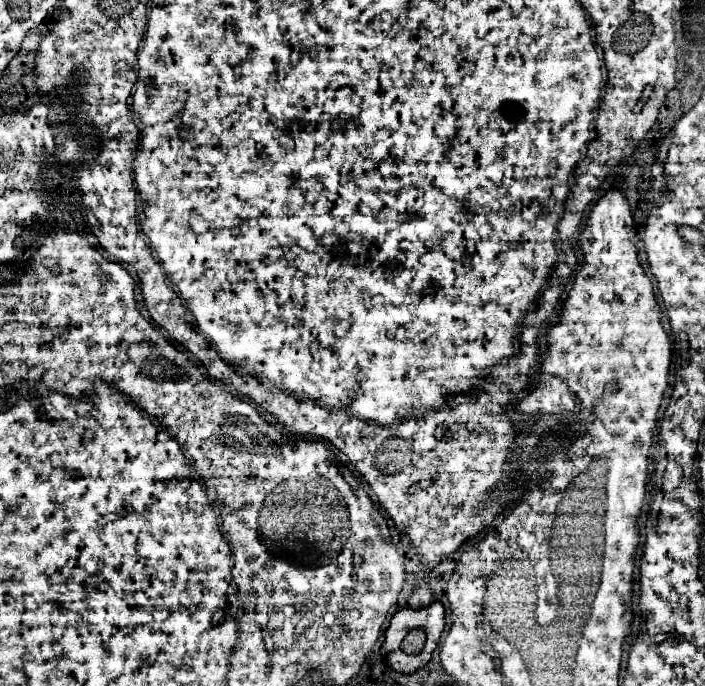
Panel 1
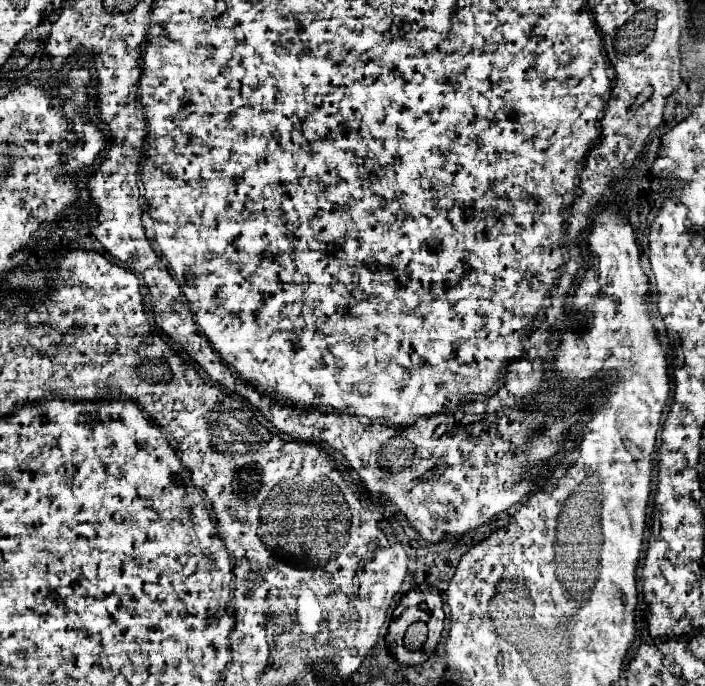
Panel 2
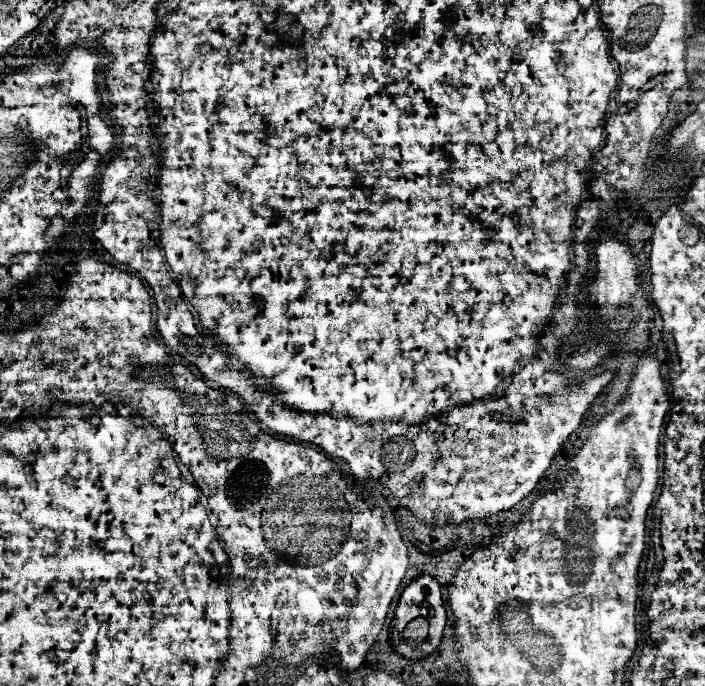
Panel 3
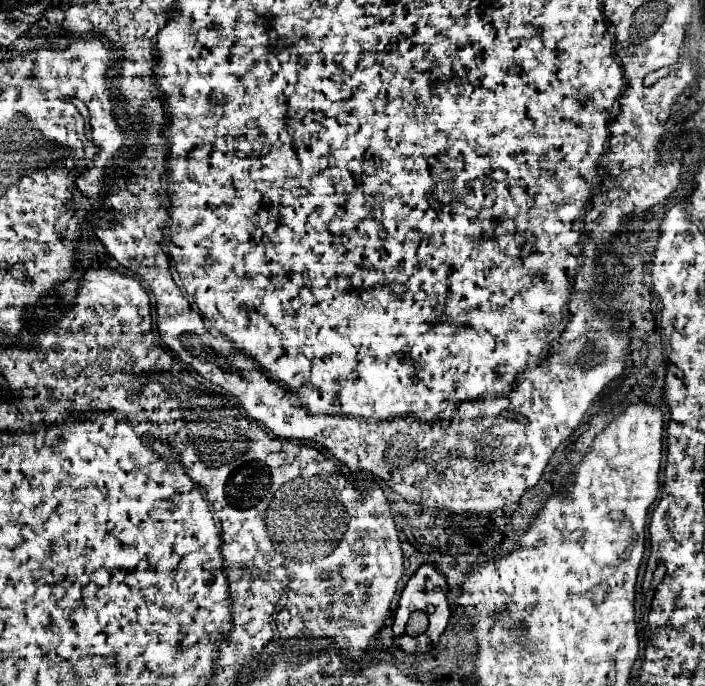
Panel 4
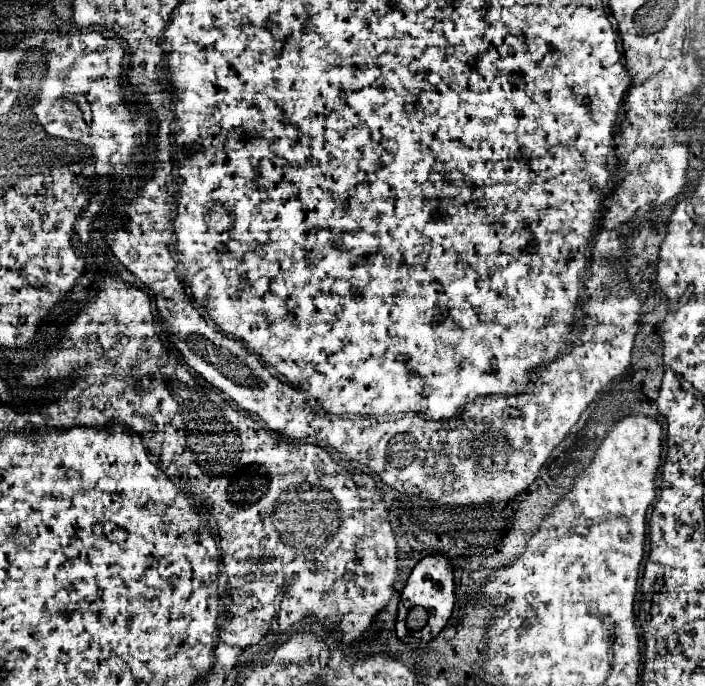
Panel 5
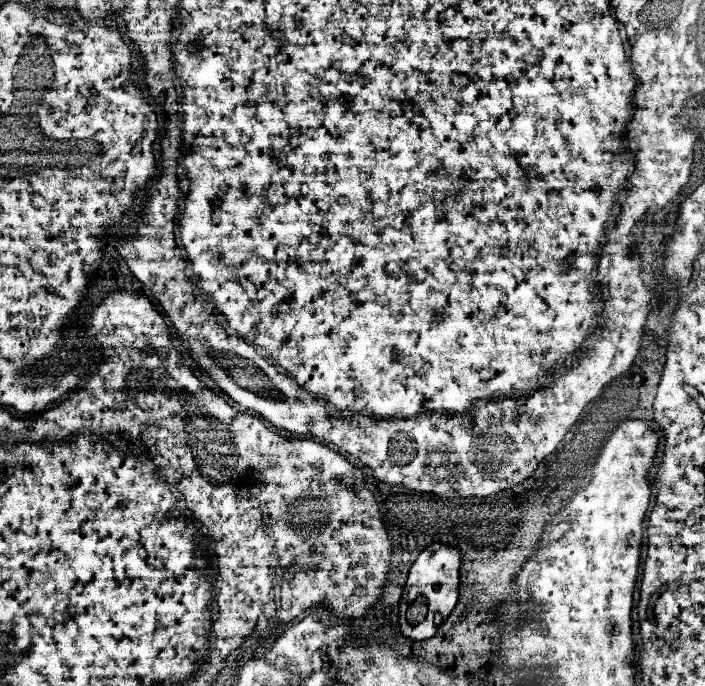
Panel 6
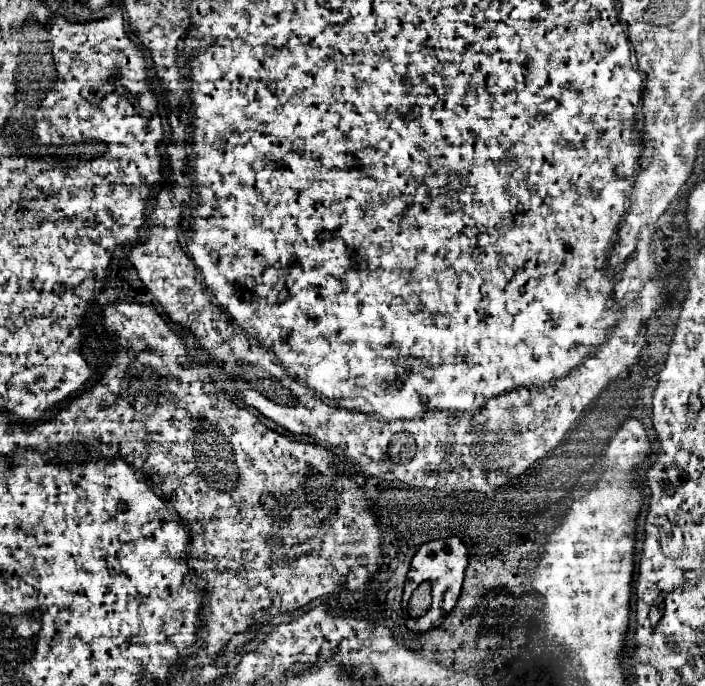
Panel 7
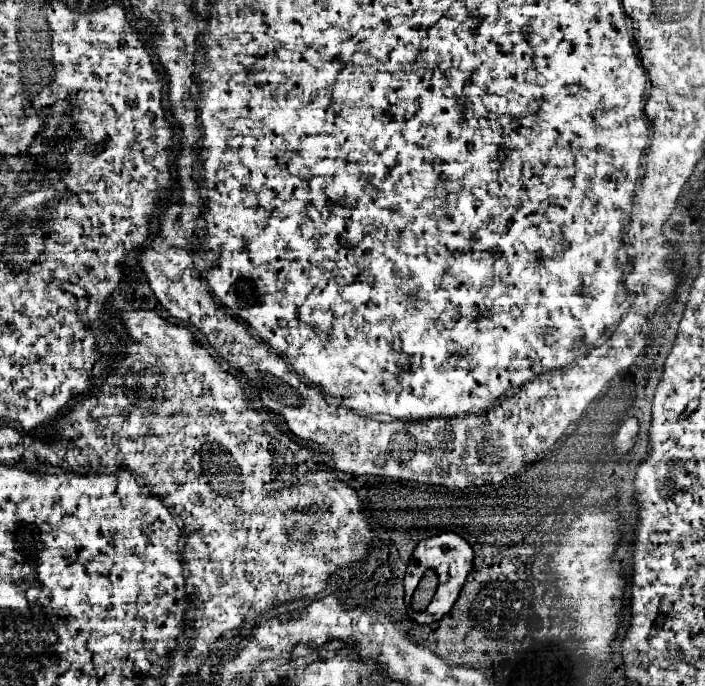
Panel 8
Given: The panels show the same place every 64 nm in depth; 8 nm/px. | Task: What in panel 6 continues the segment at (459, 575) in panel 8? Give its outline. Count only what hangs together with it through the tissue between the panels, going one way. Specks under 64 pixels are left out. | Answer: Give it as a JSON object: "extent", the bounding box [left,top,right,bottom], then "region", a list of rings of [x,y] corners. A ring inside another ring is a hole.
{"extent":[400,544,460,640],"region":[[[430,544],[418,556],[418,560],[414,562],[414,566],[410,568],[406,586],[402,590],[402,600],[400,600],[400,632],[402,632],[402,636],[412,638],[412,640],[428,640],[428,638],[432,638],[436,634],[438,626],[450,616],[452,608],[456,606],[456,600],[458,600],[458,584],[460,584],[458,572],[460,572],[460,552],[458,552],[458,548],[452,548],[452,546],[446,546],[446,544]],[[420,596],[426,598],[428,616],[426,616],[426,620],[422,624],[410,626],[406,622],[406,618],[404,618],[406,606],[412,604]]]}

